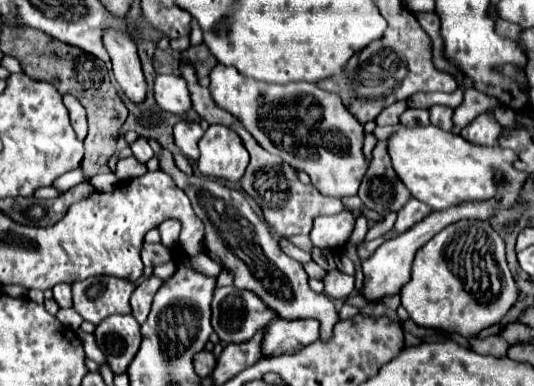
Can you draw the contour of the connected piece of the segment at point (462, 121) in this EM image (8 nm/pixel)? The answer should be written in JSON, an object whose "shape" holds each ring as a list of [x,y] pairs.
{"shape":[[[453,74],[453,78],[456,79],[458,86],[463,90],[463,96],[465,96],[463,102],[453,112],[453,130],[451,132],[459,134],[459,130],[463,130],[465,126],[469,126],[469,122],[473,122],[475,116],[479,116],[479,114],[487,112],[489,108],[497,106],[497,100],[493,100],[493,98],[477,92],[475,88],[461,86],[458,74]]]}

